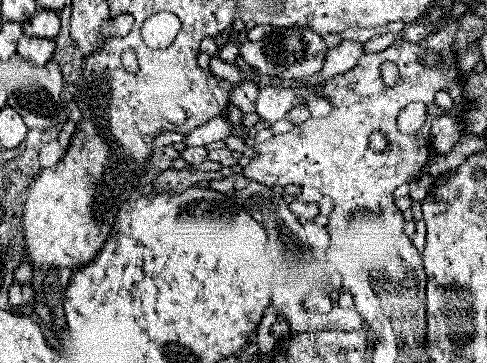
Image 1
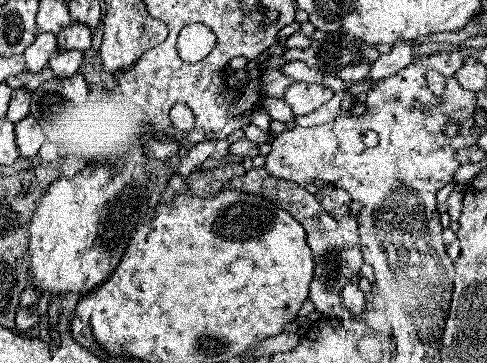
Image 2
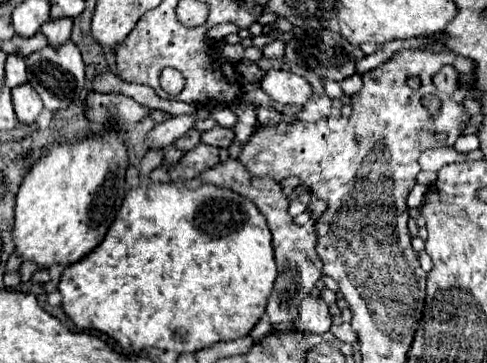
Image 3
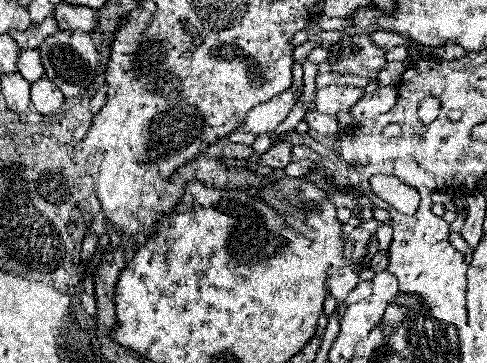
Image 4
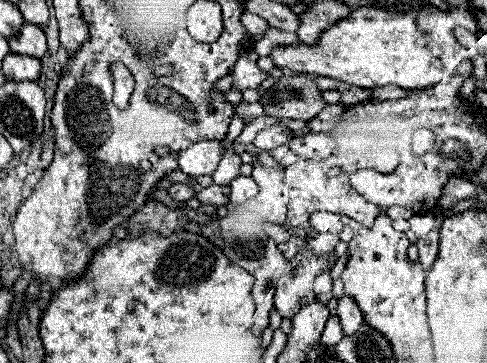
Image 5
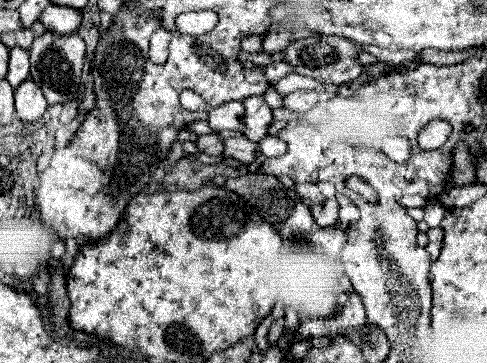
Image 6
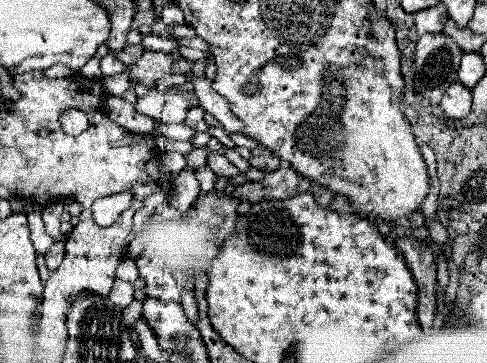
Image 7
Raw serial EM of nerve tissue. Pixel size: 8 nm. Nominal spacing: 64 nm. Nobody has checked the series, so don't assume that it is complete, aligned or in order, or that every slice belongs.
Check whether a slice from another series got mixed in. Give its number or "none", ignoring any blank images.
none

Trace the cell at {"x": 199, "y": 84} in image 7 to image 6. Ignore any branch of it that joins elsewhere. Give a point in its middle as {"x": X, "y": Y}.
{"x": 230, "y": 116}

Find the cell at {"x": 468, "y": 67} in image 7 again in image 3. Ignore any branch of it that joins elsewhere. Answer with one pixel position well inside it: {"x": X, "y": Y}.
{"x": 15, "y": 73}

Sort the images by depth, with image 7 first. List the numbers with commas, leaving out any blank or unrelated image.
7, 4, 5, 6, 1, 2, 3

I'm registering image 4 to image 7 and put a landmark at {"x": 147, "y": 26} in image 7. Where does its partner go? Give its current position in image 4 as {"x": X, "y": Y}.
{"x": 364, "y": 13}

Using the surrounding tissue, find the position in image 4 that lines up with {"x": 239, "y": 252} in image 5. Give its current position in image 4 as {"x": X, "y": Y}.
{"x": 297, "y": 213}

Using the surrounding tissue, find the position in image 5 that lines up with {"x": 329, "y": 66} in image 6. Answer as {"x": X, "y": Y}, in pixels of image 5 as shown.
{"x": 292, "y": 105}

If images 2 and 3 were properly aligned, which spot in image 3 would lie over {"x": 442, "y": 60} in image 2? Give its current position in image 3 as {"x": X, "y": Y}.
{"x": 423, "y": 63}

